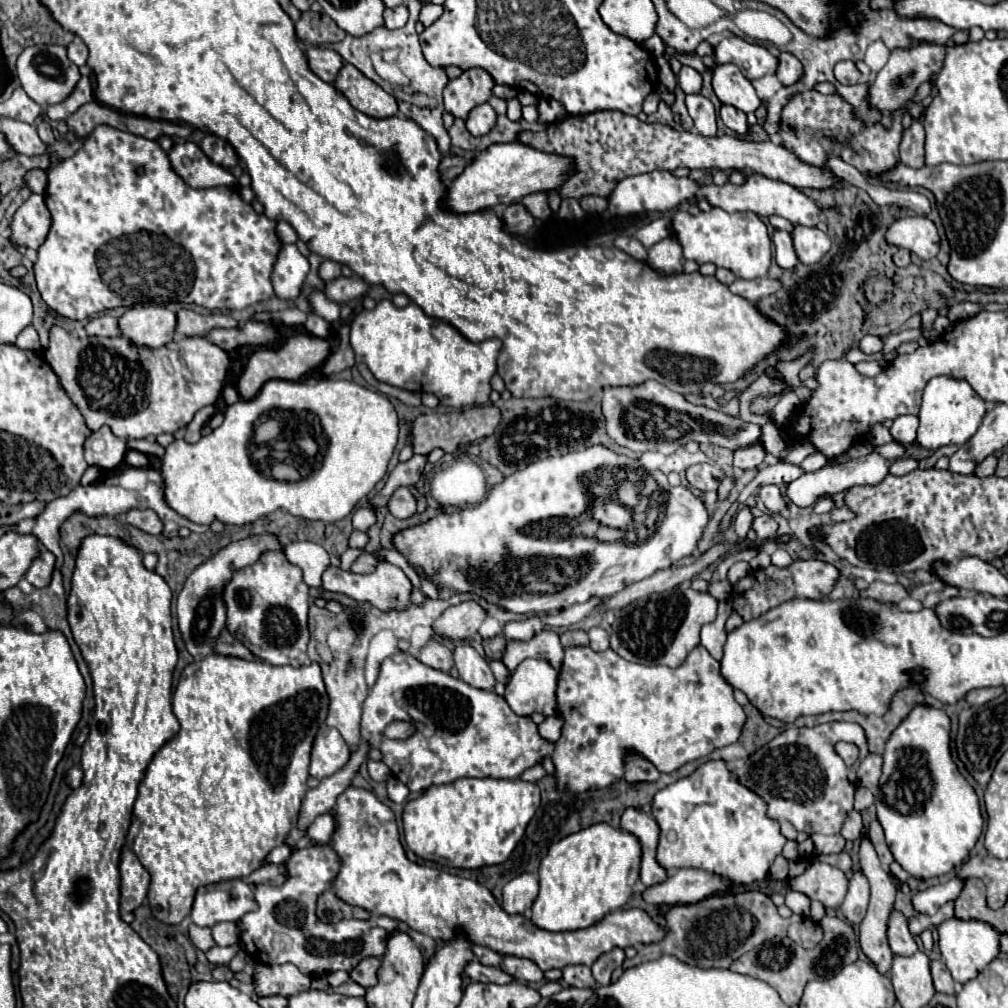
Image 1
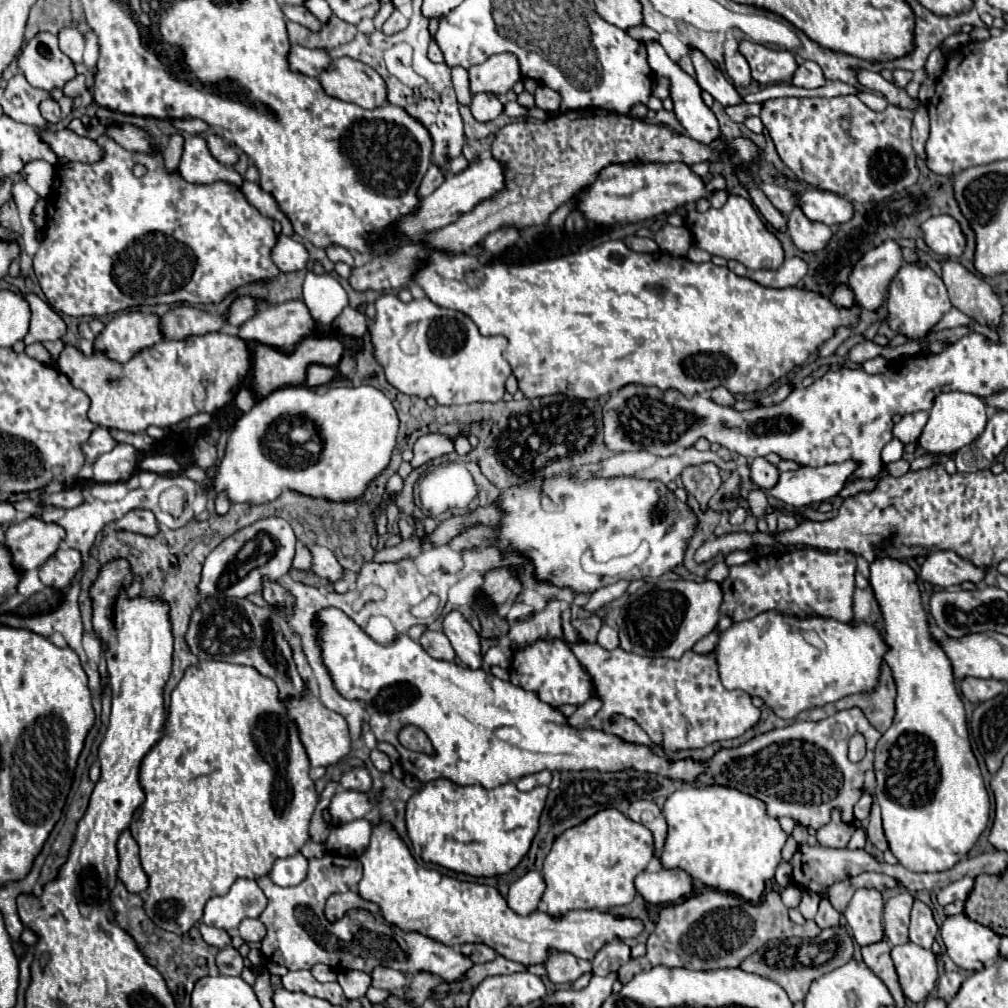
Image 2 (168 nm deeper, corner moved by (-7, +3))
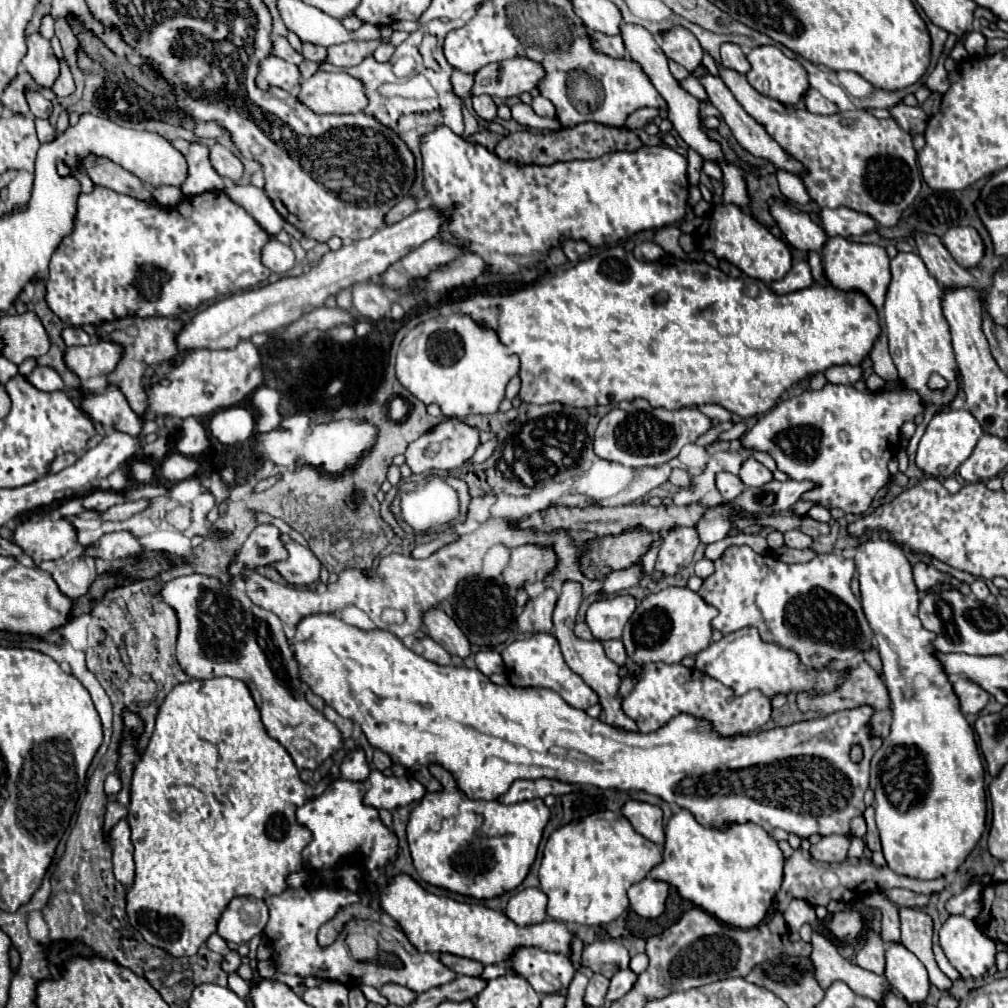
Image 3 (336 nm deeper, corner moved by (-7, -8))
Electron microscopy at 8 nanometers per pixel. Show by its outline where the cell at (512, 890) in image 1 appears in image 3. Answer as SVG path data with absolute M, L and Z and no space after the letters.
M524 888L508 900L504 912L518 926L538 924L546 918L546 894L540 888Z

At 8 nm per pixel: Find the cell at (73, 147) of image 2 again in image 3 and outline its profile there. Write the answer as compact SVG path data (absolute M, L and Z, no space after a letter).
M88 156L84 160L84 170L88 172L88 176L92 178L92 182L96 186L104 186L114 192L134 196L136 200L146 200L148 204L156 204L152 192L142 184L140 178L136 178L134 174L130 174L128 170L124 170L122 166L110 162L110 160Z

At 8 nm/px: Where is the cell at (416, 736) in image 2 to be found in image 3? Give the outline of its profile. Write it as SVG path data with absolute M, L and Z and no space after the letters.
M432 764L430 772L442 782L444 790L426 792L424 798L414 806L406 828L409 850L418 876L436 888L444 888L476 900L488 900L518 888L536 858L538 844L542 840L542 830L550 818L548 806L540 798L510 804L510 806L498 800L494 802L470 800L458 790L454 778L442 766Z

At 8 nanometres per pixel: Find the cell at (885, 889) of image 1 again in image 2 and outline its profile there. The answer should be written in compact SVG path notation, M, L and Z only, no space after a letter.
M882 937L882 941L874 943L874 945L866 945L862 947L862 957L864 957L864 963L884 981L884 985L890 989L894 1001L898 1007L904 1005L904 995L902 995L902 989L900 989L900 983L898 983L898 975L896 975L896 969L894 969L894 963L892 963L892 957L890 957L890 943L886 941L886 937Z

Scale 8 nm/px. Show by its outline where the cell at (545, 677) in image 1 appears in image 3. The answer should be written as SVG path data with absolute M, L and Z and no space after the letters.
M538 632L538 634L528 634L522 640L512 642L510 646L504 648L502 660L506 666L506 674L510 684L514 686L540 686L540 688L550 688L558 692L570 706L586 710L592 704L598 702L596 692L578 676L574 674L568 664L562 658L562 652L558 648L558 640L548 634L548 632Z

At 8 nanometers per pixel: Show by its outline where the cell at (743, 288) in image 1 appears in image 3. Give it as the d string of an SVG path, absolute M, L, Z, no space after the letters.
M798 260L798 262L794 262L792 270L782 280L778 280L778 282L772 284L772 290L778 292L778 294L788 294L788 292L796 292L796 290L808 288L812 284L814 284L814 280L812 280L808 262Z

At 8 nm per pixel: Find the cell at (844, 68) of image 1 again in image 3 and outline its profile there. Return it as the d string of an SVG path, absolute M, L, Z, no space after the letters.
M898 104L894 108L890 108L892 112L892 118L898 122L898 126L902 130L906 130L908 134L912 136L918 136L926 130L926 124L928 124L928 116L922 108L910 108L906 104Z

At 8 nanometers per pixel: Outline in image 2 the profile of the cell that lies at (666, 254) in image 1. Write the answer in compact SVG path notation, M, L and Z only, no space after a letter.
M662 225L654 237L658 247L674 257L686 257L690 245L692 245L692 233L686 227L674 227L674 225Z

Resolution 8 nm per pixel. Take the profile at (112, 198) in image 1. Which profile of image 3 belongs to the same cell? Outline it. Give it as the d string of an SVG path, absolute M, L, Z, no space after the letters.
M96 186L94 192L80 194L74 230L52 254L50 276L44 282L46 302L68 326L128 316L180 316L220 296L266 282L270 270L260 262L260 250L266 242L268 234L258 222L224 192L188 196L176 208L152 208L132 196Z

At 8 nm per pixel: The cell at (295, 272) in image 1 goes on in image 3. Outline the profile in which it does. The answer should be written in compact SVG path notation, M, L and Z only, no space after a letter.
M270 236L270 240L262 248L262 264L270 268L272 272L284 274L294 266L294 252L290 246L276 240L276 236Z

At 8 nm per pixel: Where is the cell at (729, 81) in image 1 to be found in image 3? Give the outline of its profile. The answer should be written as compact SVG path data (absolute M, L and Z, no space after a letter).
M732 42L722 44L720 54L722 54L722 64L726 68L732 68L740 74L746 74L750 70L750 64L748 64L748 60L746 60L746 56L738 44L732 44Z

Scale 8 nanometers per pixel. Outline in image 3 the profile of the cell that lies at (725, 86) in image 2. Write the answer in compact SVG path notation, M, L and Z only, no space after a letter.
M672 26L662 32L662 50L688 72L702 64L702 46L698 44L696 36L682 26Z

